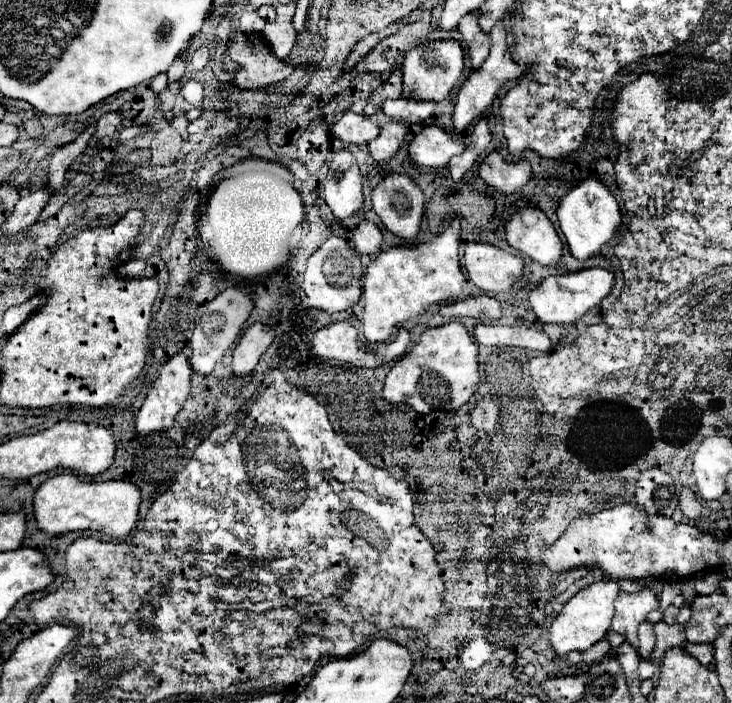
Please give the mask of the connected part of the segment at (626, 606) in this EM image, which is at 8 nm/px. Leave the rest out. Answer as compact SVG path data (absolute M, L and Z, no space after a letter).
M641 588L639 592L619 590L611 630L623 634L631 646L639 646L637 628L655 608L659 608L659 600L649 588Z

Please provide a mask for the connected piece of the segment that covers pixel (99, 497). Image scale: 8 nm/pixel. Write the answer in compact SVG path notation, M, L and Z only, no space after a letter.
M59 474L45 480L35 492L35 518L43 532L59 536L65 532L101 532L111 538L127 538L139 520L141 492L129 480L83 482L75 474Z

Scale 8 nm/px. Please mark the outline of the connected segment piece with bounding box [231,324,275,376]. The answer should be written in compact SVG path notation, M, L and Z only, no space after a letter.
M265 324L249 326L233 350L233 364L231 364L233 372L239 376L249 374L257 366L261 354L273 342L273 338L275 338L275 332L271 326L265 326Z

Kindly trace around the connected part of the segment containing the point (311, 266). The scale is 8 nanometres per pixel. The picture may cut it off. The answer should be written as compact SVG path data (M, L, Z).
M327 238L317 252L311 254L307 260L307 270L303 276L303 290L309 298L309 306L321 308L325 312L341 312L351 308L361 298L361 278L363 278L363 264L359 254L347 244L345 238Z

